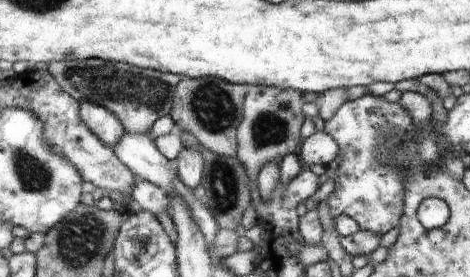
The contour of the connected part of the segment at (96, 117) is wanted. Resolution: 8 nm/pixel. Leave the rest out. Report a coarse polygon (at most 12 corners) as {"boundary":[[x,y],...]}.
{"boundary":[[83,102],[83,123],[113,151],[126,133],[107,108]]}

